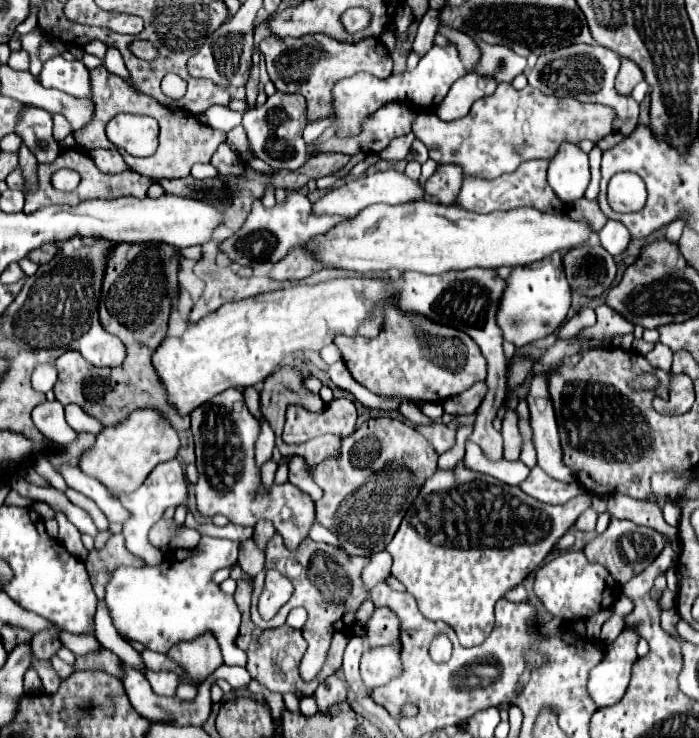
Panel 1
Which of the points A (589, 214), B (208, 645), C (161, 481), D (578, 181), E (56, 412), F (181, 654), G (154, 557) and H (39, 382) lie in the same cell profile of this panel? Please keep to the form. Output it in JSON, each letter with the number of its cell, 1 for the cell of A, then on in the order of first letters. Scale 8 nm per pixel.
{"A":1,"B":2,"C":3,"D":4,"E":5,"F":2,"G":3,"H":6}

